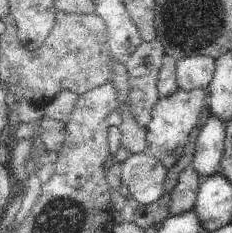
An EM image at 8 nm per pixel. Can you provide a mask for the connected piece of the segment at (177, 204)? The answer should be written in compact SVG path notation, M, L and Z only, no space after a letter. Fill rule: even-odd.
M192 165L180 173L178 183L170 193L169 212L171 215L181 215L194 210L194 202L199 192L200 183L200 176Z

